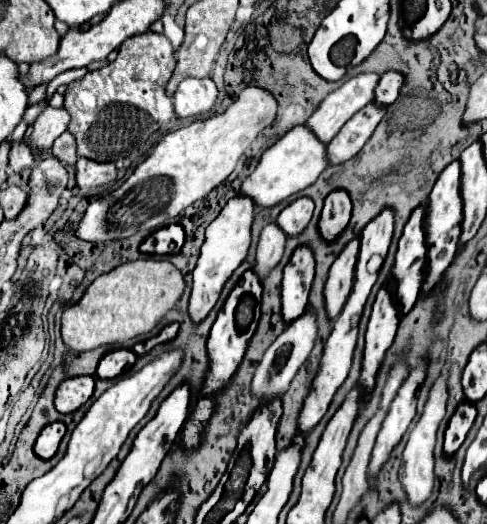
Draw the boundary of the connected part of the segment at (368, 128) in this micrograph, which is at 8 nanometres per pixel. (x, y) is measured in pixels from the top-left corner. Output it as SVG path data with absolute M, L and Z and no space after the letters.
M369 102L365 108L361 108L329 142L327 154L331 158L331 164L343 164L345 160L353 158L361 150L361 146L371 138L385 114L387 106L381 106L377 102Z

